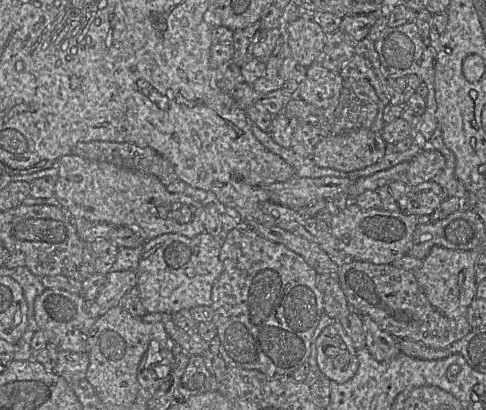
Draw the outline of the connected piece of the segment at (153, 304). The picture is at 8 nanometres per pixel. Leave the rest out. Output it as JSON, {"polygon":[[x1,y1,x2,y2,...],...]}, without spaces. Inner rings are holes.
{"polygon":[[204,231,188,238,167,233,145,241,136,270,139,297,148,313,175,314,182,309,211,306,212,289,222,272,218,237]]}

